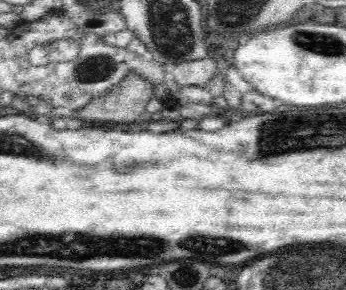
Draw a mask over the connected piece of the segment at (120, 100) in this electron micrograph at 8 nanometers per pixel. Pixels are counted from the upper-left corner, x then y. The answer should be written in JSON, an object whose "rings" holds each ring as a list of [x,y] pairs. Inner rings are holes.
{"rings":[[[129,71],[117,85],[114,85],[99,97],[93,98],[83,109],[77,110],[75,115],[87,121],[105,121],[105,123],[131,123],[137,121],[139,115],[145,115],[147,103],[154,97],[155,85],[142,75]]]}

